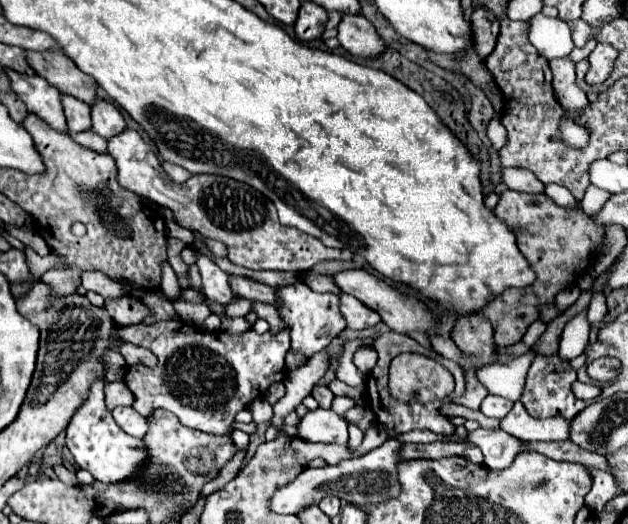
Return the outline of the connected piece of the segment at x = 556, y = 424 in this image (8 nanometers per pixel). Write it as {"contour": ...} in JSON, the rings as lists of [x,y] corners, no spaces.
{"contour":[[[516,401],[512,411],[500,421],[502,431],[524,441],[566,441],[570,437],[570,419],[546,417],[534,419],[524,409],[522,401]]]}

